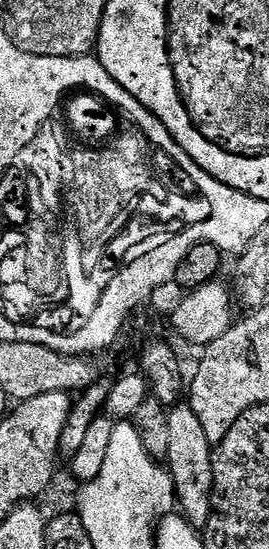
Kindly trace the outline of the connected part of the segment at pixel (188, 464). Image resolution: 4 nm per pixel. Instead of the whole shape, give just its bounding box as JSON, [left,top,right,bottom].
[165,404,214,530]

